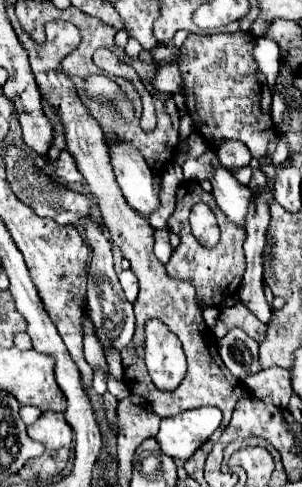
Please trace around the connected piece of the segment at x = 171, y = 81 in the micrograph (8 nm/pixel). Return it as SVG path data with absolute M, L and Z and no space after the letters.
M160 66L154 75L153 86L162 92L180 92L182 78L178 66Z

